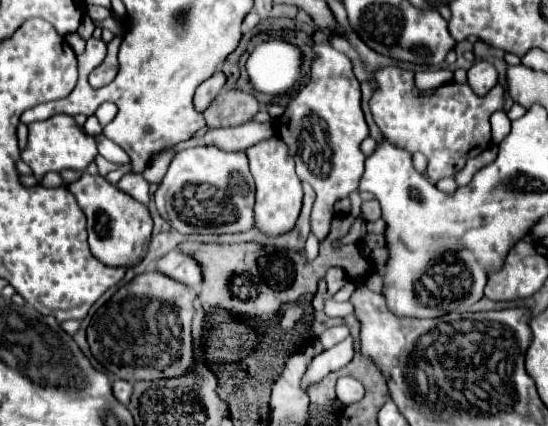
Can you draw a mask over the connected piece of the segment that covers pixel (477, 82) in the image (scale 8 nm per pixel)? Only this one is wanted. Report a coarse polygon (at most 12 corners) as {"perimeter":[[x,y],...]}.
{"perimeter":[[488,61],[468,71],[474,93],[486,95],[498,83],[498,71]]}

